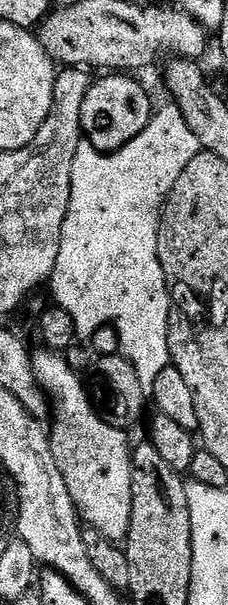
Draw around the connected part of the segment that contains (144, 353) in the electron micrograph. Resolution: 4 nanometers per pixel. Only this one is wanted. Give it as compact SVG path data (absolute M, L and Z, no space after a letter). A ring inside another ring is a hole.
M167 103L164 109L156 108L146 127L137 133L132 141L127 141L125 147L114 151L100 151L91 144L90 140L84 139L79 142L77 155L73 155L73 179L71 180L71 194L69 195L69 211L65 215L65 223L61 231L61 251L57 251L57 263L51 273L49 290L55 296L54 304L64 309L73 319L75 329L80 338L91 337L102 325L115 325L119 332L119 345L122 356L133 363L137 371L137 379L141 379L141 387L144 391L151 391L161 371L171 365L171 352L169 351L169 327L171 326L171 291L167 288L165 271L161 267L157 239L159 238L159 218L163 207L167 203L167 197L173 191L177 179L181 179L181 171L193 163L193 159L201 152L201 146L197 135L185 123L185 115L173 103Z

